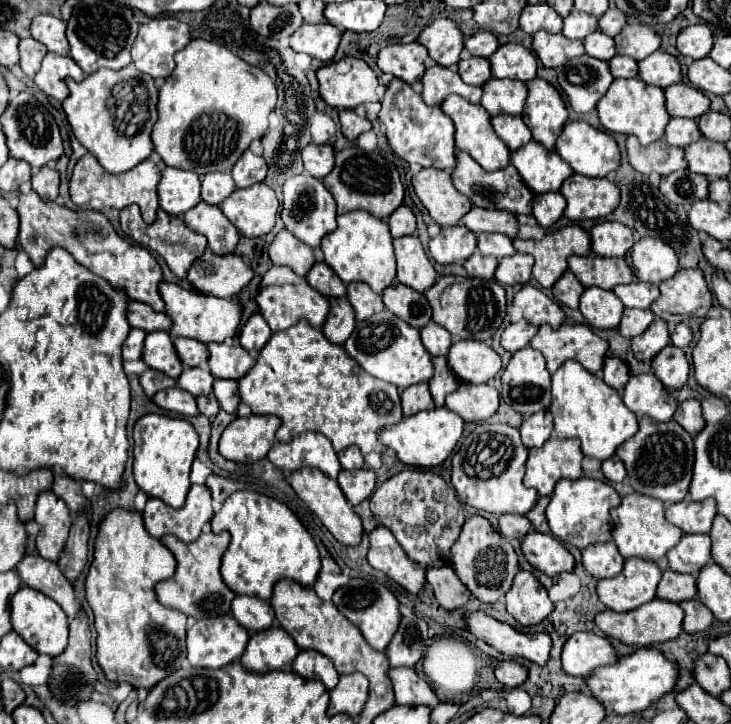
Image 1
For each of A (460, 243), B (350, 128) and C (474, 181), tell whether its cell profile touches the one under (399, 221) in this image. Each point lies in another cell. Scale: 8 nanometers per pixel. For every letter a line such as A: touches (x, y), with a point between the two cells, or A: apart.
A: apart
B: apart
C: apart

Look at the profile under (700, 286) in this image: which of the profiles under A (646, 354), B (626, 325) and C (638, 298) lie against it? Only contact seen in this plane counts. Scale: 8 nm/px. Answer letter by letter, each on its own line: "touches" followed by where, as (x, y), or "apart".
A: touches (666, 322)
B: touches (652, 312)
C: touches (657, 297)

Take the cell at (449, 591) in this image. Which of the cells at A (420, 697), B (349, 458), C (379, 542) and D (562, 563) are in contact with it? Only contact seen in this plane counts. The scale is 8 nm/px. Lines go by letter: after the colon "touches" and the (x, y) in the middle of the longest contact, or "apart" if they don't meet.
A: apart
B: apart
C: touches (425, 576)
D: apart

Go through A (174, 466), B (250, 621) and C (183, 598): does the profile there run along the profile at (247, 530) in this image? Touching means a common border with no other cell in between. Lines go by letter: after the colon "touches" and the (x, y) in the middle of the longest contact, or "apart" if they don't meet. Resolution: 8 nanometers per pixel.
A: apart
B: touches (249, 594)
C: touches (222, 556)

